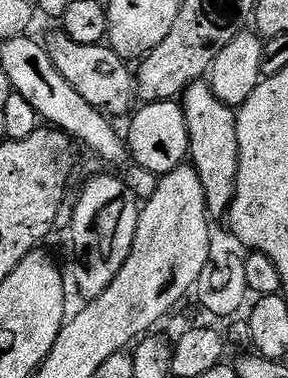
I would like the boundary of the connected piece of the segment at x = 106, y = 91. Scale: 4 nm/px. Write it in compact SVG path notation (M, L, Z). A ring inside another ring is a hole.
M57 32L47 41L47 49L55 68L59 68L59 76L63 76L91 108L113 120L124 119L134 109L133 102L138 101L134 71L130 63L120 58L108 44L77 44L64 32Z

